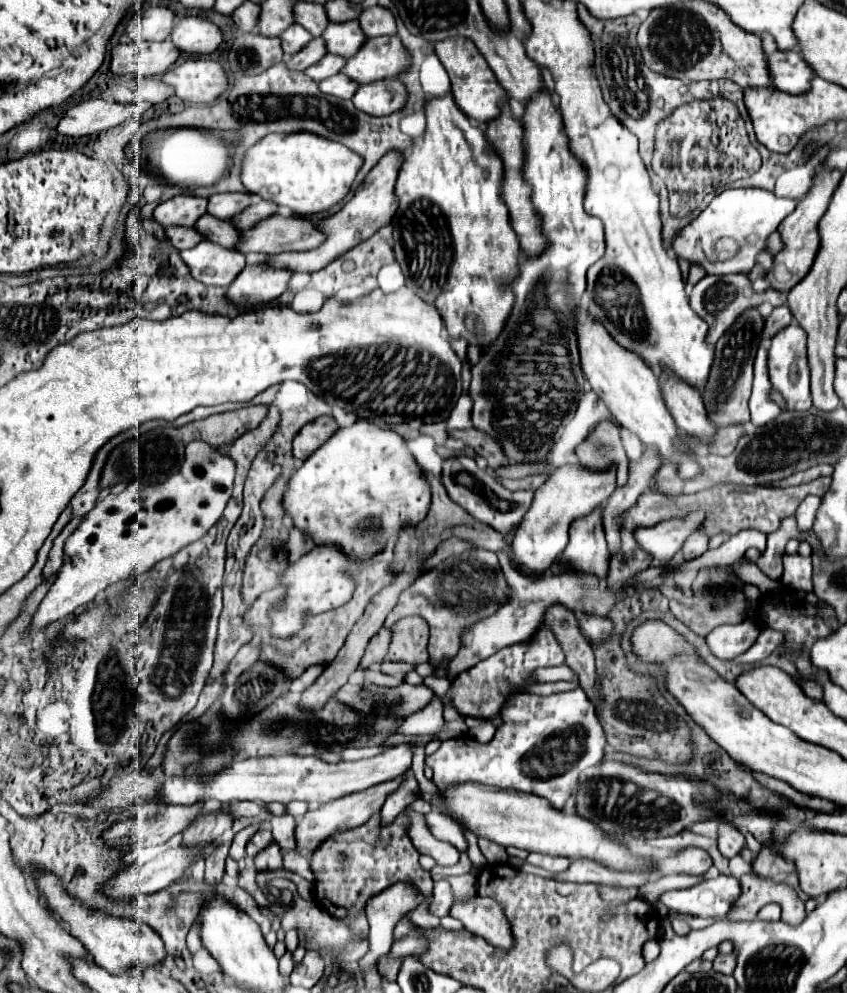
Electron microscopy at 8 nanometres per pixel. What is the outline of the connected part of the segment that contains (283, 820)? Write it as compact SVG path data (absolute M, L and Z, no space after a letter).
M291 815L273 817L271 819L271 829L273 829L273 839L281 847L295 849L295 819Z

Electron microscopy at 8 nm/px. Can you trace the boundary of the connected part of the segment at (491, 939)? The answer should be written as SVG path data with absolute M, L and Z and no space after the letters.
M473 897L467 903L455 903L451 917L463 921L465 929L473 935L481 935L487 943L497 949L513 947L513 935L509 931L509 921L505 919L503 907L491 897Z

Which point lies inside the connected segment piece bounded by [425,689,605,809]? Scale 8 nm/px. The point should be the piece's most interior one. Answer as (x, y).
(546, 742)

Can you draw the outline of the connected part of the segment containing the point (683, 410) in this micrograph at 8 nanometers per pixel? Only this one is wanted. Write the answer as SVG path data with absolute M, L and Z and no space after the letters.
M659 367L659 377L665 405L669 407L669 413L673 415L677 427L709 445L717 427L707 419L707 411L697 387L689 387L687 383L677 383L677 379L669 379L669 371L665 371L665 367Z

